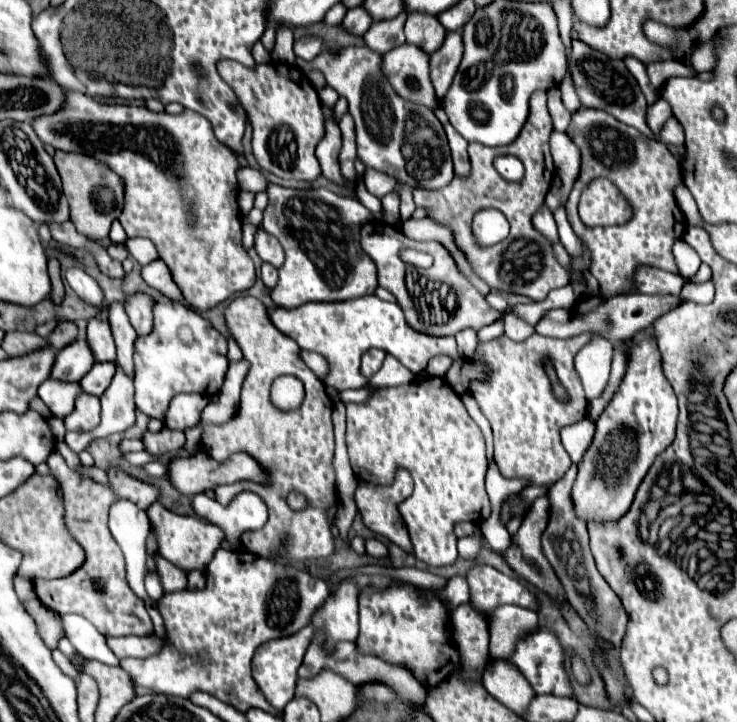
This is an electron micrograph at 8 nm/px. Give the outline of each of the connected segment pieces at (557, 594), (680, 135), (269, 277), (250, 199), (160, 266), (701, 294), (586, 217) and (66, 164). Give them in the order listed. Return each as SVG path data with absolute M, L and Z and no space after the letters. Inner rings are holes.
M546 496L536 498L536 500L530 504L528 514L530 514L528 520L522 522L520 530L518 530L516 536L514 536L514 544L504 552L504 558L506 558L506 562L510 564L510 568L514 568L522 578L526 578L528 582L532 582L534 586L548 590L548 582L550 582L550 596L560 604L560 600L564 598L562 586L560 586L558 578L554 576L554 570L552 570L552 566L548 564L546 556L542 554L542 546L540 546L540 534L544 532L546 520L548 520L548 498L546 498Z
M670 116L664 122L664 126L660 130L660 142L668 144L668 146L682 146L684 144L684 128L674 116Z
M264 262L262 264L262 280L264 280L264 284L272 290L274 286L276 286L276 282L278 282L278 270L274 268L274 266L270 266L268 262Z
M239 192L238 205L243 215L248 214L253 208L255 195L250 192Z
M156 258L152 264L146 264L146 266L142 268L142 278L144 278L146 282L150 282L152 288L156 288L156 290L160 290L162 294L166 294L170 300L180 302L180 304L184 304L184 306L190 308L190 304L184 300L180 288L178 288L176 282L172 280L172 274L170 274L168 266L166 266L160 258Z
M712 280L702 284L687 283L683 286L680 298L683 301L693 301L703 304L712 302L715 294L715 286Z
M598 178L592 180L590 186L586 186L580 206L580 218L586 226L624 224L630 216L630 204L626 202L626 198L622 198L622 194L610 180Z
M56 152L54 162L62 176L64 194L70 202L70 220L74 222L76 230L92 240L106 238L110 232L112 220L120 216L122 206L124 206L124 190L122 190L120 176L114 174L106 164L96 162L94 158L82 156L82 154ZM106 180L108 180L108 184L106 184Z

